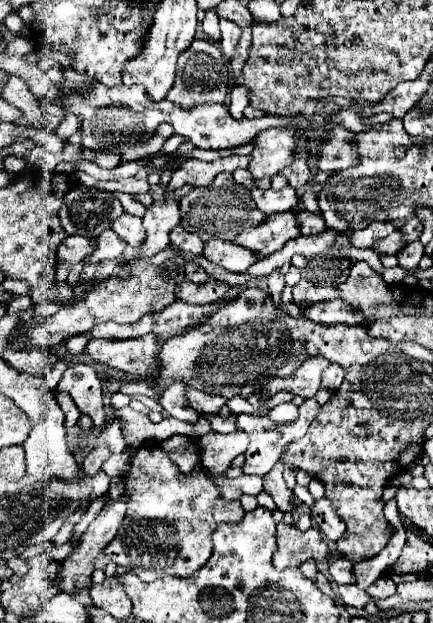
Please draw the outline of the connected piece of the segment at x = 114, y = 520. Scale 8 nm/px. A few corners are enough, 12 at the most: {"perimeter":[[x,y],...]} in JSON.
{"perimeter":[[130,494],[102,508],[60,570],[64,592],[88,584],[96,556],[116,536]]}

